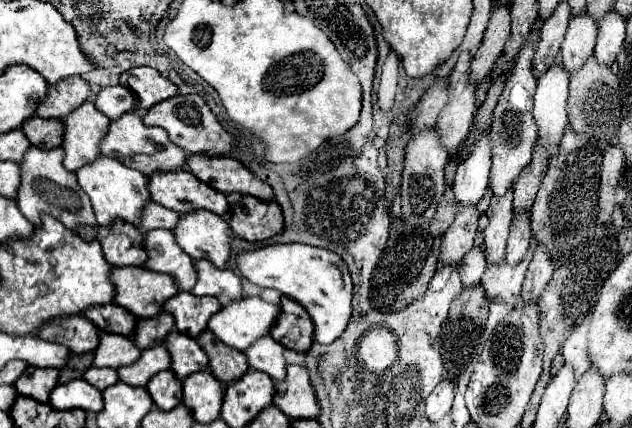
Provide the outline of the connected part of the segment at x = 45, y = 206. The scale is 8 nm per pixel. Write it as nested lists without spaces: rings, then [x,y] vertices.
[[[30,147],[20,163],[20,191],[16,195],[18,209],[26,215],[26,219],[34,225],[40,225],[40,213],[50,213],[58,221],[62,221],[68,229],[76,229],[78,225],[96,227],[96,217],[90,205],[88,195],[80,191],[76,175],[62,165],[64,151],[56,147],[52,151],[44,151],[38,147]]]

